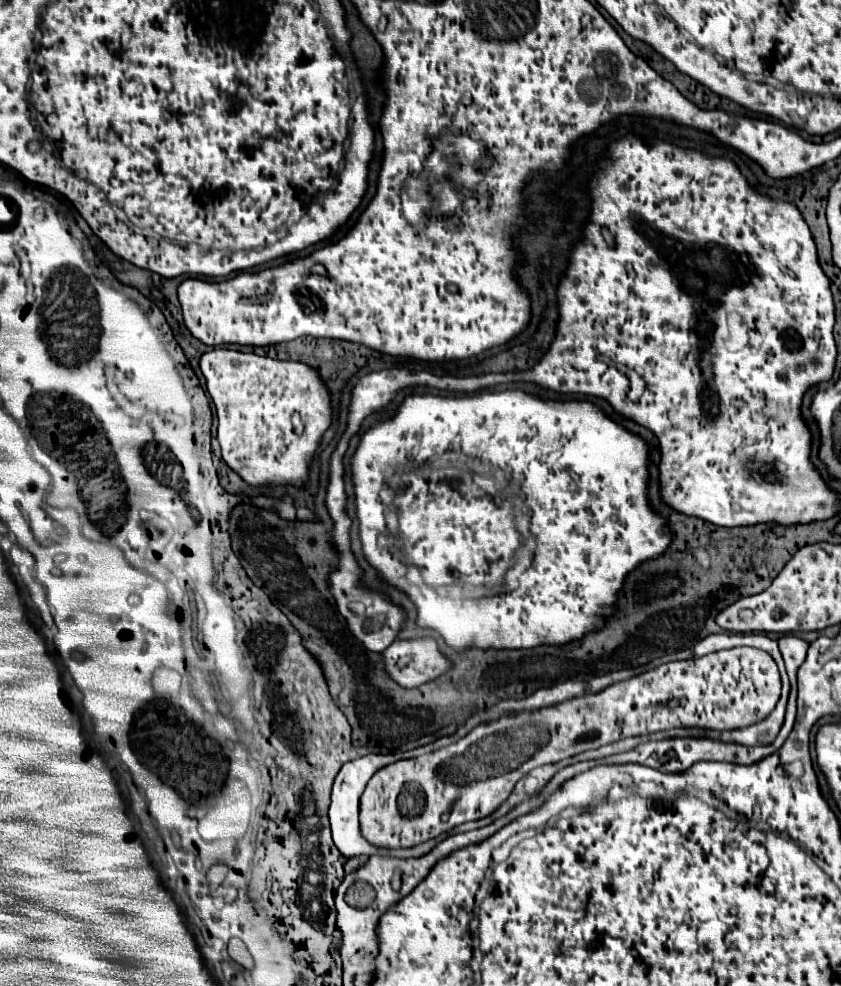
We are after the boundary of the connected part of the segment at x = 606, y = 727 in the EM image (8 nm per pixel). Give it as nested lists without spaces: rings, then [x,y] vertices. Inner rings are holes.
[[[713,633],[713,635],[707,635],[705,639],[701,639],[699,645],[693,649],[693,653],[699,659],[671,661],[671,663],[659,665],[659,667],[655,667],[647,673],[641,673],[637,677],[631,677],[631,679],[625,679],[623,671],[615,671],[615,673],[597,677],[591,681],[589,691],[595,693],[595,691],[601,691],[607,687],[605,691],[601,691],[597,695],[579,697],[581,685],[577,685],[575,681],[567,681],[567,683],[561,683],[555,687],[543,687],[543,689],[535,691],[533,695],[529,695],[527,699],[501,701],[497,705],[497,711],[509,713],[509,715],[503,715],[497,721],[475,727],[463,739],[459,739],[463,735],[463,731],[461,733],[457,731],[455,735],[441,737],[435,743],[415,750],[387,753],[387,755],[371,753],[371,755],[357,757],[357,759],[345,763],[341,767],[339,775],[335,777],[333,793],[331,793],[331,807],[329,807],[329,821],[331,821],[335,847],[341,851],[343,857],[355,857],[355,855],[367,855],[367,857],[379,855],[379,857],[397,857],[397,859],[423,857],[429,849],[433,849],[433,845],[439,845],[441,839],[449,837],[449,833],[445,833],[445,831],[451,831],[453,827],[457,827],[461,823],[477,821],[477,819],[483,819],[489,813],[493,813],[501,805],[501,801],[505,801],[509,797],[509,793],[513,791],[517,781],[521,777],[525,777],[535,767],[569,759],[577,753],[603,747],[611,741],[619,741],[619,739],[635,737],[635,735],[649,735],[655,731],[667,731],[667,729],[675,729],[675,727],[703,727],[703,729],[717,729],[717,731],[745,729],[749,725],[763,721],[775,709],[781,695],[781,677],[783,677],[783,693],[789,695],[789,679],[787,679],[787,671],[785,671],[785,663],[783,663],[779,645],[775,639],[771,639],[767,635],[761,635],[761,633],[747,633],[747,635]],[[615,713],[617,713],[617,739],[613,739],[615,737],[615,733],[613,733]]]

